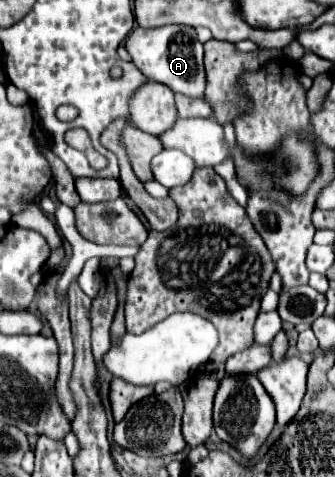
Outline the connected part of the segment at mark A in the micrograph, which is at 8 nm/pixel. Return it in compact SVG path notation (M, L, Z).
M164 25L156 29L136 27L126 39L126 51L132 63L142 71L148 81L164 83L174 93L184 93L188 97L204 97L206 73L204 73L204 51L196 37L196 29L186 25Z

